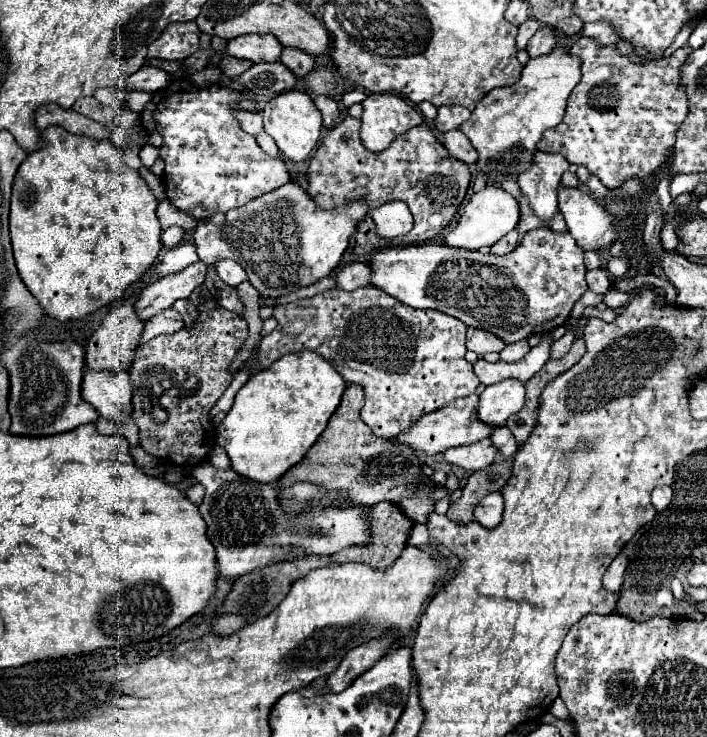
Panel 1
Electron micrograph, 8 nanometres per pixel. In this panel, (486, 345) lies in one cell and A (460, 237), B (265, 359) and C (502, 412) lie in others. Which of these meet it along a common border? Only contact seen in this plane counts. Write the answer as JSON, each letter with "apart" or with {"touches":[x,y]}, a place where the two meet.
{"A":"apart","B":{"touches":[465,339]},"C":"apart"}

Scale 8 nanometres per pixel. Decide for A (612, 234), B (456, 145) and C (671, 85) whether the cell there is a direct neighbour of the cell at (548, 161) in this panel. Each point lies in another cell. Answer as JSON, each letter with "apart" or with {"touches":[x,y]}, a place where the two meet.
{"A":{"touches":[557,198]},"B":"apart","C":{"touches":[555,153]}}

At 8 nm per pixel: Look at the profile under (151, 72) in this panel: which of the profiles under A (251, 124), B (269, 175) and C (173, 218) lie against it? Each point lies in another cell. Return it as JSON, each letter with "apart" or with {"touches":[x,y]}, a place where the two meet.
{"A":"apart","B":{"touches":[160,89]},"C":"apart"}

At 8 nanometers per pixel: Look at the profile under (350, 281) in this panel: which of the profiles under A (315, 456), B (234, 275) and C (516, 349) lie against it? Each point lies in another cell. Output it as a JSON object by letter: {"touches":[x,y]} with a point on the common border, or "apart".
{"A":"apart","B":"apart","C":"apart"}

